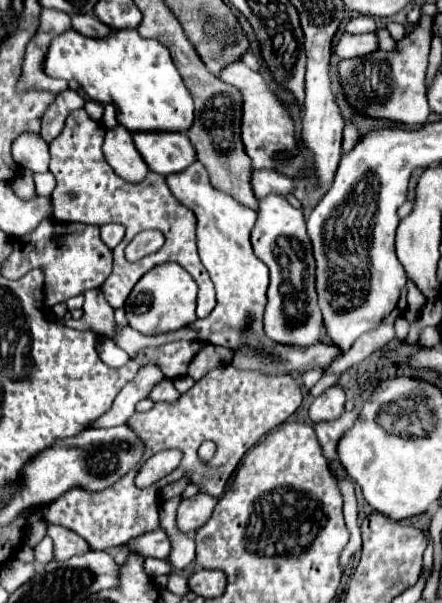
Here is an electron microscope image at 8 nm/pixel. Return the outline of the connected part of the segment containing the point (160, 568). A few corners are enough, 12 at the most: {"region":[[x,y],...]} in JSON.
{"region":[[159,558],[145,560],[145,572],[151,578],[171,572],[171,564]]}

